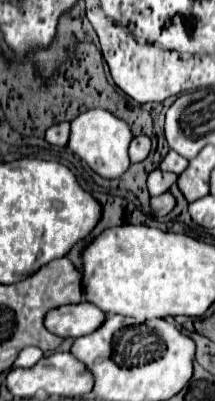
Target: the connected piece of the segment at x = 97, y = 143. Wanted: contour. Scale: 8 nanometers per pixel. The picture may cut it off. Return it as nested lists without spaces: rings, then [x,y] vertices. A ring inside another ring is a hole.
[[[90,109],[82,115],[78,115],[72,121],[72,133],[68,147],[98,175],[114,179],[120,177],[128,167],[130,167],[130,157],[128,157],[128,145],[132,141],[132,131],[130,125],[116,115],[112,115],[106,109]]]

